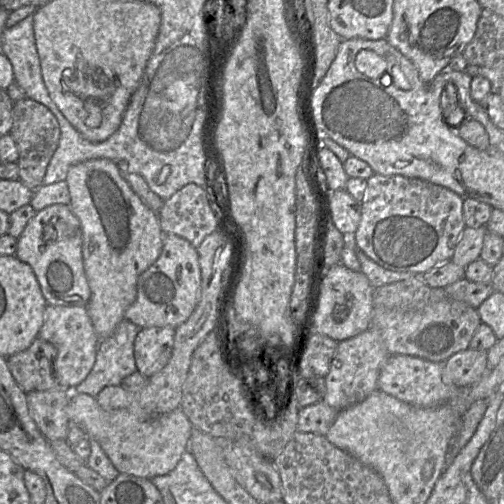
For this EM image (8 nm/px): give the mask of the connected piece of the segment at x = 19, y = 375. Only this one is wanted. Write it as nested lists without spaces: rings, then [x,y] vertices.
[[[40,337],[26,350],[6,359],[13,378],[25,393],[60,388],[52,364],[54,347]]]

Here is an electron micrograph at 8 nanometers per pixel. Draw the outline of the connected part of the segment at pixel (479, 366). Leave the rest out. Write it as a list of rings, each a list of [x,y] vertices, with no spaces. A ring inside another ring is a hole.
[[[467,348],[443,361],[443,380],[456,387],[477,382],[485,370],[487,351]]]

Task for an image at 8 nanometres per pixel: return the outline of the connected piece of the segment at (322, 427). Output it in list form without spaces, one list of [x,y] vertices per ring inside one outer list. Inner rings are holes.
[[[320,401],[314,405],[301,408],[298,417],[298,431],[325,436],[341,410],[336,410]]]

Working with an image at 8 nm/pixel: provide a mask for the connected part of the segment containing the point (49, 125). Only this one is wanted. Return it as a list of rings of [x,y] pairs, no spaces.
[[[24,98],[14,102],[12,135],[18,150],[19,180],[32,190],[43,185],[48,164],[58,147],[60,127],[55,115],[44,105],[33,99]]]

